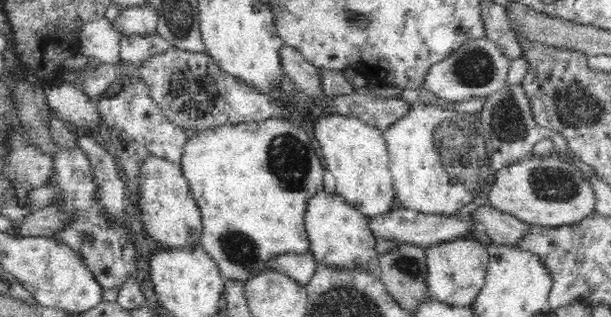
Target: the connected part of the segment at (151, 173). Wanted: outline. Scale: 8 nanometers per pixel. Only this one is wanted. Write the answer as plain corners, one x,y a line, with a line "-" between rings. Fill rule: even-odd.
152,156
140,166
142,198
138,208
143,228
163,250
196,247
204,234
202,213
192,196
190,183
184,176
181,163

